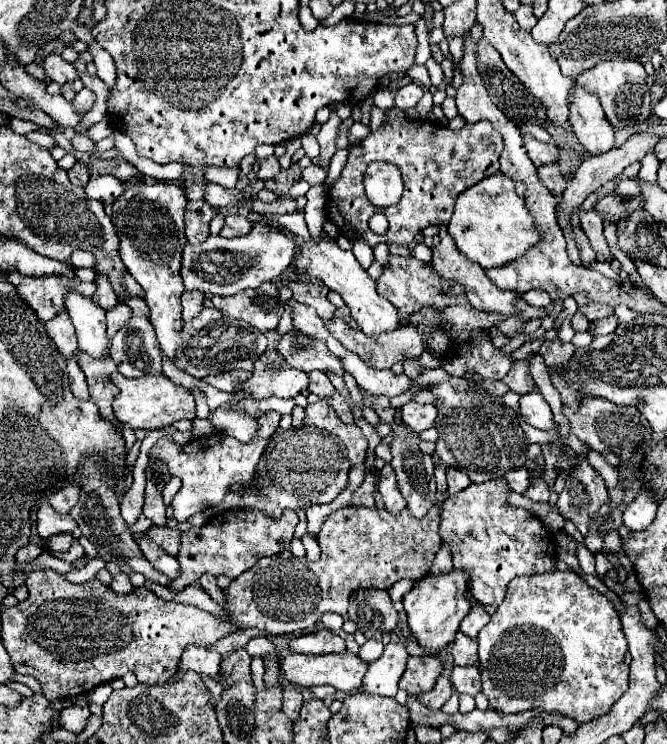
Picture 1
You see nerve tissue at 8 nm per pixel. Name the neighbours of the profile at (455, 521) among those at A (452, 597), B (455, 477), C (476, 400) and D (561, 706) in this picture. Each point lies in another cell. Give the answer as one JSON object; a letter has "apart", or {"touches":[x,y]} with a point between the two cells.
{"A":{"touches":[466,574]},"B":{"touches":[461,490]},"C":{"touches":[488,480]},"D":{"touches":[522,575]}}

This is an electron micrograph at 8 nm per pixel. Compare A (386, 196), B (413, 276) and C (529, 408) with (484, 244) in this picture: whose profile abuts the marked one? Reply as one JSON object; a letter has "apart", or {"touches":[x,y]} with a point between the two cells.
{"A":"apart","B":"apart","C":"apart"}

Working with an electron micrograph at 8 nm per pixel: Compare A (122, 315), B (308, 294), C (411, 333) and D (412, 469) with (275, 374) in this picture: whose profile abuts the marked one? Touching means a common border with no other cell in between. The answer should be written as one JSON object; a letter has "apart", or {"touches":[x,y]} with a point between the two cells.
{"A":"apart","B":"apart","C":"apart","D":"apart"}

